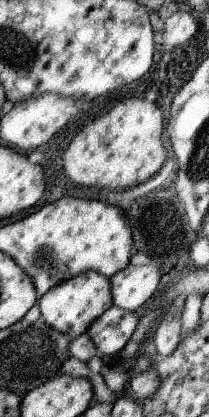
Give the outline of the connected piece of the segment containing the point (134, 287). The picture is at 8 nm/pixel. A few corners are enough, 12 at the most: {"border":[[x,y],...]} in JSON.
{"border":[[154,263],[109,278],[113,305],[135,312],[156,293]]}

